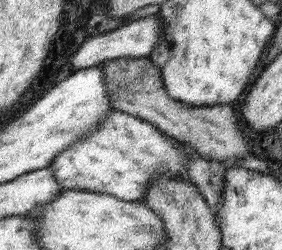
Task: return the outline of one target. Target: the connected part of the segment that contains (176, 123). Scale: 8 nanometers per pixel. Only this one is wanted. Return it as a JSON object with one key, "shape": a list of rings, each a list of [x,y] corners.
{"shape":[[[120,57],[96,66],[104,72],[104,80],[108,86],[106,90],[116,111],[132,114],[152,123],[162,133],[190,145],[200,156],[216,159],[227,167],[235,167],[236,161],[252,155],[246,133],[247,125],[243,123],[234,106],[193,107],[172,99],[164,88],[160,68],[149,57]]]}

